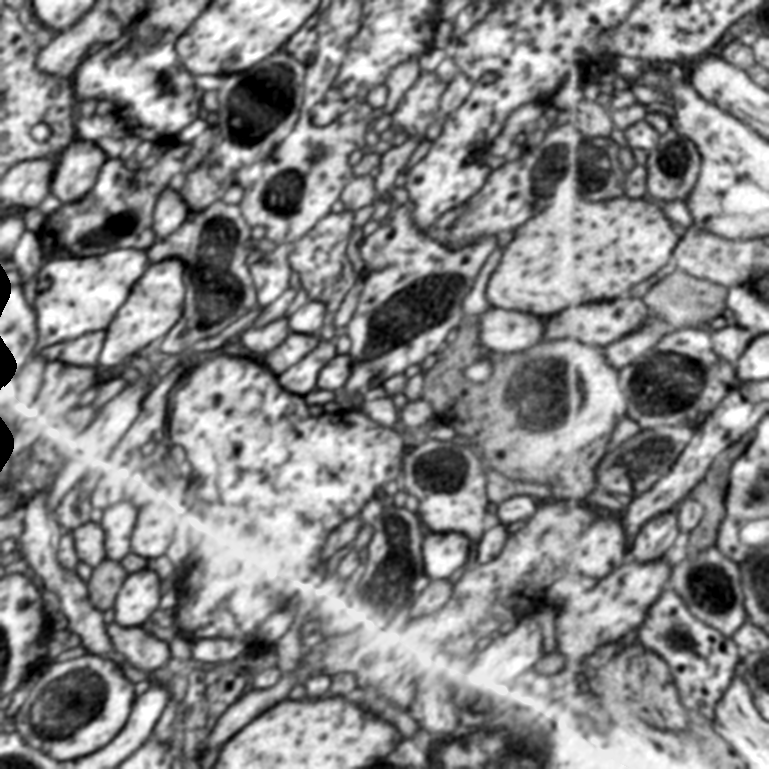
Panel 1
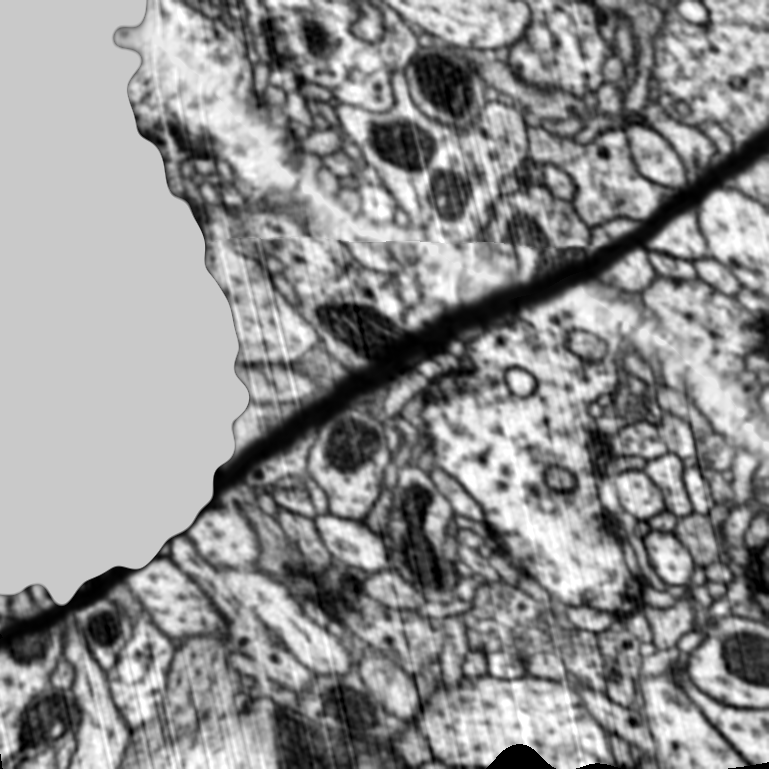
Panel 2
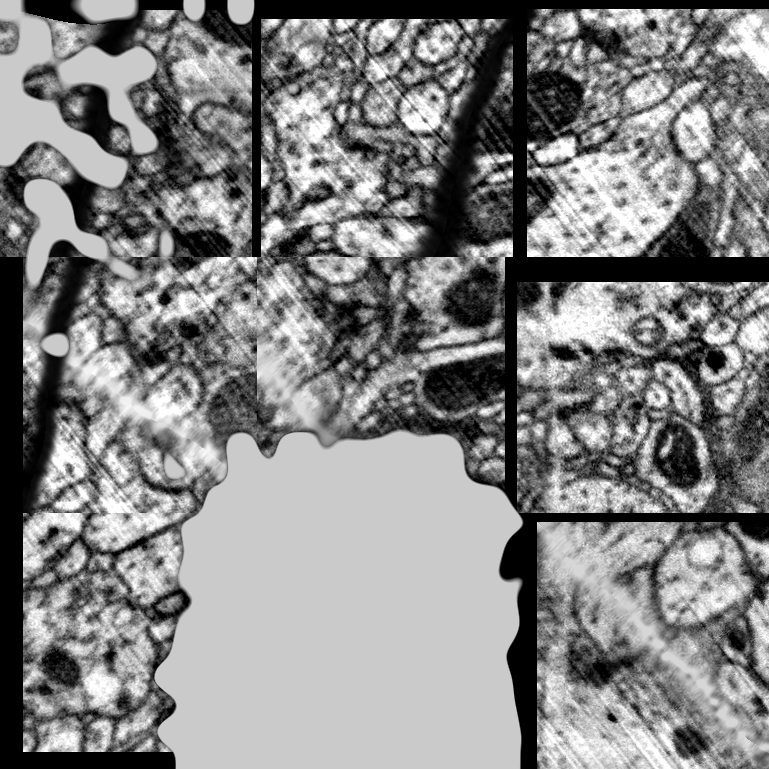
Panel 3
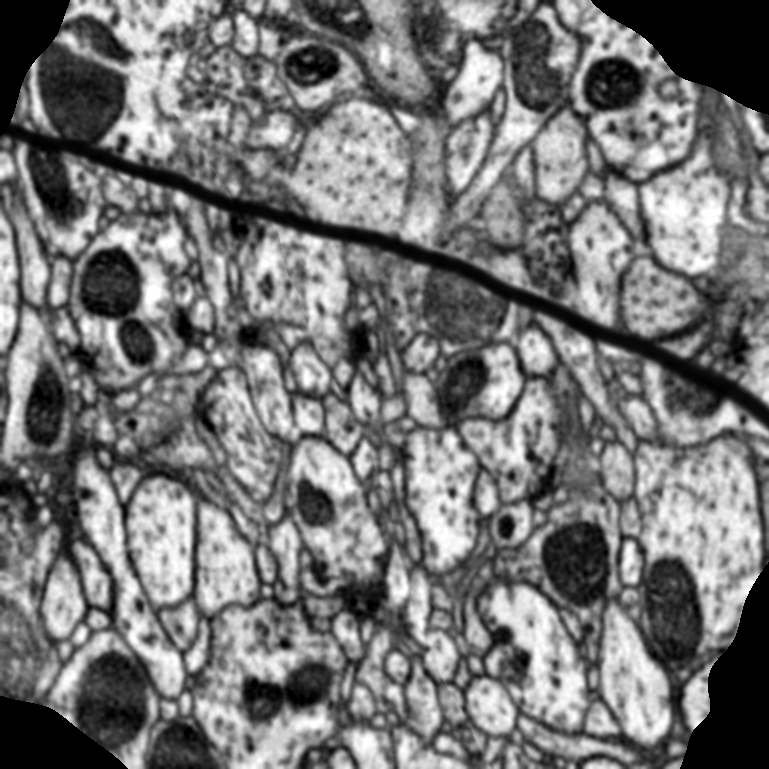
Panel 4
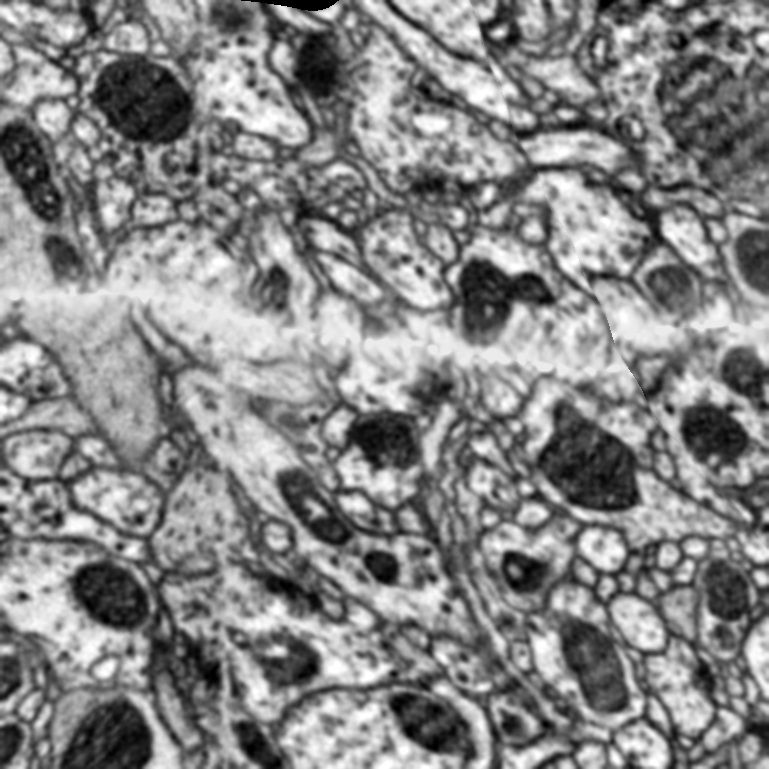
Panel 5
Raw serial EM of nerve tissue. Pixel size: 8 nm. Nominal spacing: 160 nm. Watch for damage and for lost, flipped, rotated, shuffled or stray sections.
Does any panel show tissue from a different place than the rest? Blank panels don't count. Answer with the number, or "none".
none

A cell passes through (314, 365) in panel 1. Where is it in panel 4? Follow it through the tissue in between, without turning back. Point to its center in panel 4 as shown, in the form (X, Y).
(313, 376)

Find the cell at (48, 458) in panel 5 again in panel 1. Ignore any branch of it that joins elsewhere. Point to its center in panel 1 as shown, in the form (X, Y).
(631, 469)

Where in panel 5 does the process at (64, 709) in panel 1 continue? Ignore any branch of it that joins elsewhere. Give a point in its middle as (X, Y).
(646, 747)

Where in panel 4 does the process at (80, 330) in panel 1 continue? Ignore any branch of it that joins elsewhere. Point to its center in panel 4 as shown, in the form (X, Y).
(160, 522)

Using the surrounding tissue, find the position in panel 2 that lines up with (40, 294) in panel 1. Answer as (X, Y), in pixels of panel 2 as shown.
(707, 207)

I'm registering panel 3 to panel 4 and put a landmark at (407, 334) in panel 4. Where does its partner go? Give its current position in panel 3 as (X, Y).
(195, 373)

